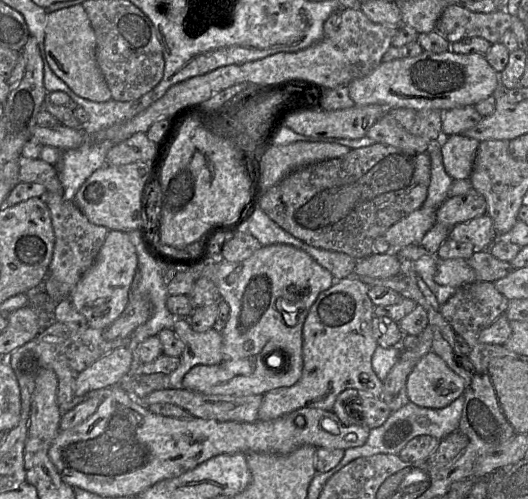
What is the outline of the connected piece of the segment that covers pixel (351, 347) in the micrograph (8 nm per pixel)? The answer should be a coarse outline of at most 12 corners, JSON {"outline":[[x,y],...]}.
{"outline":[[359,278],[318,295],[302,330],[302,376],[262,395],[259,420],[332,411],[372,368],[376,306]]}

